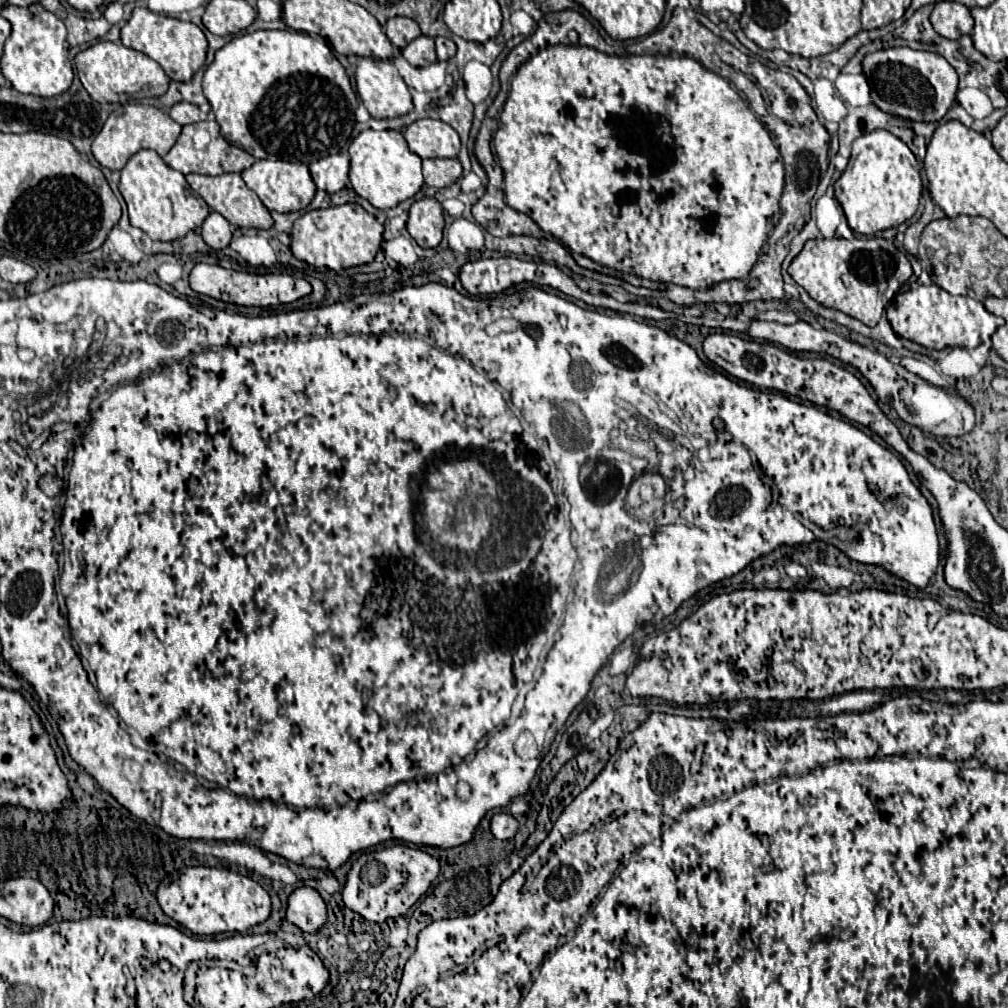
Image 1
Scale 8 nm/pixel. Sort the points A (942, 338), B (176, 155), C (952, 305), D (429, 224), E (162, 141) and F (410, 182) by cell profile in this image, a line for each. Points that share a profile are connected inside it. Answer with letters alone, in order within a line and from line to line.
A C
B
D
E
F

